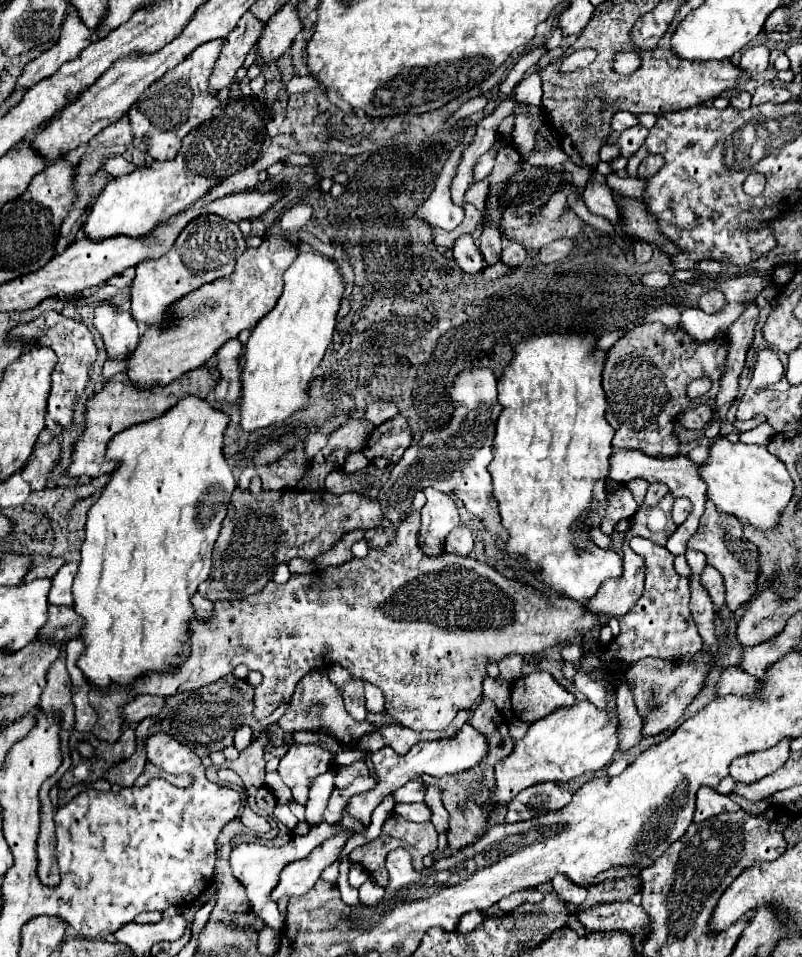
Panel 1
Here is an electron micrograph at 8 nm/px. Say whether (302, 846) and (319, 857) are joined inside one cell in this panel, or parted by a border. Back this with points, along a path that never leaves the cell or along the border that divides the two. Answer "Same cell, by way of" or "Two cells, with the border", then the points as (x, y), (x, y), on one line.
Two cells, with the border (271, 891), (278, 884), (280, 872), (286, 867), (286, 864), (305, 858), (324, 840), (334, 837), (341, 831), (352, 831), (353, 834)

